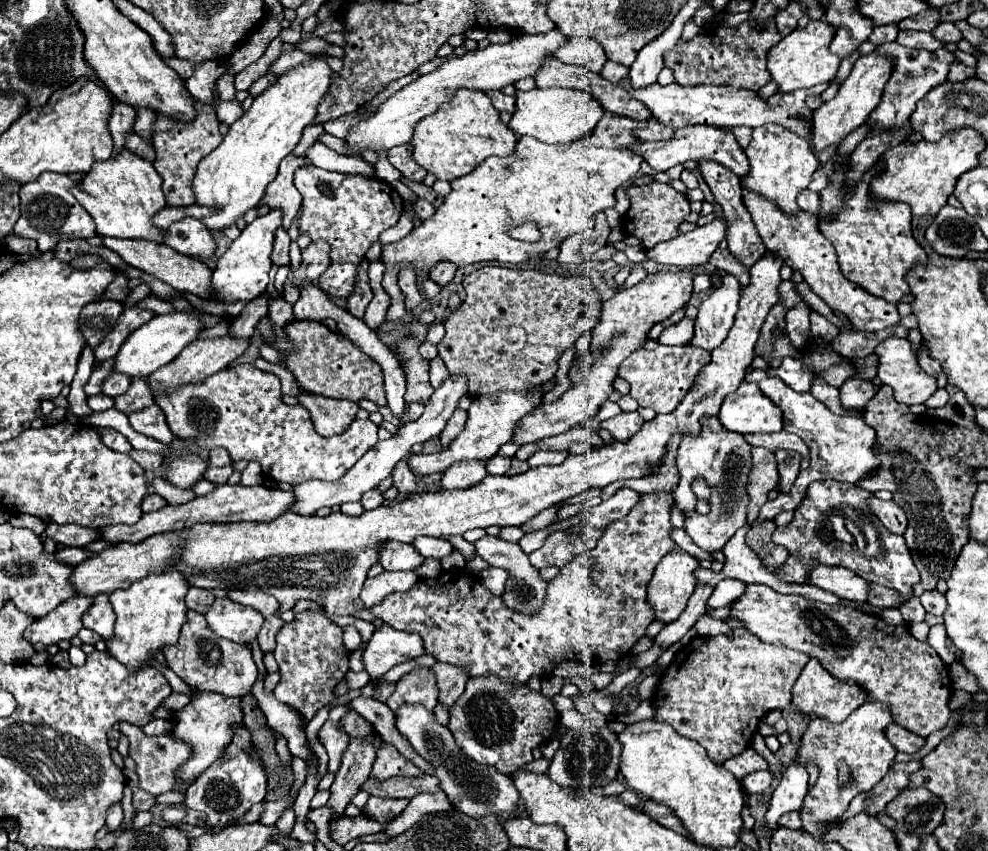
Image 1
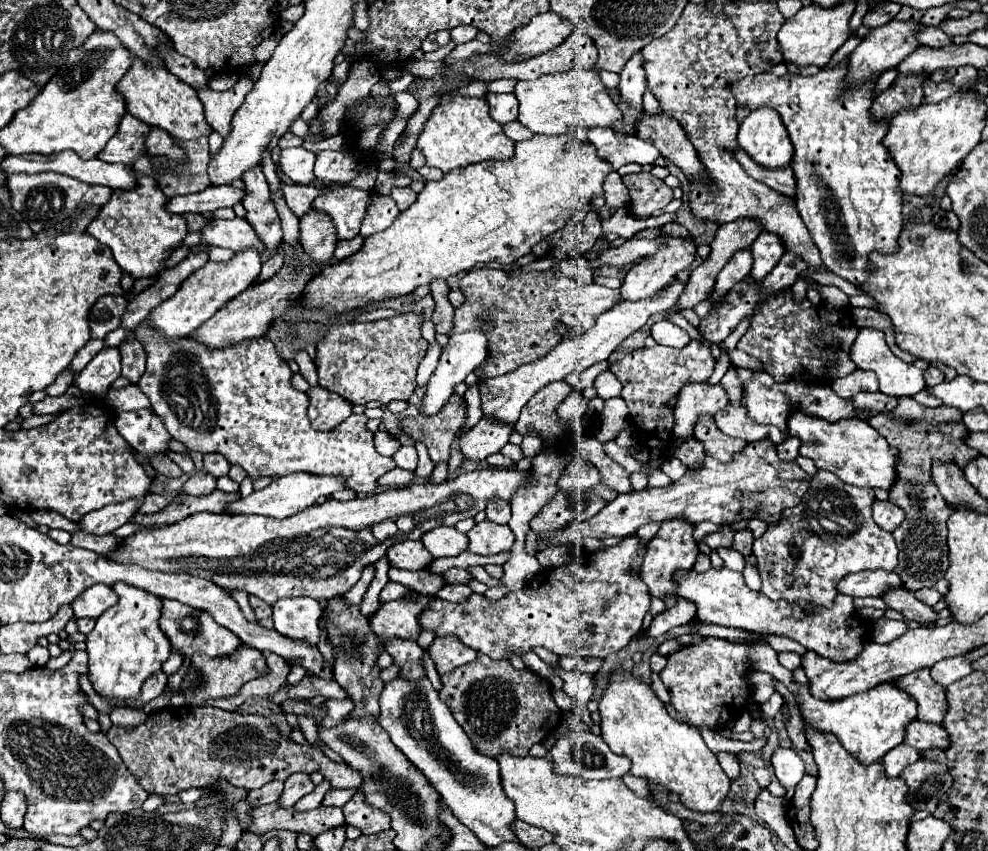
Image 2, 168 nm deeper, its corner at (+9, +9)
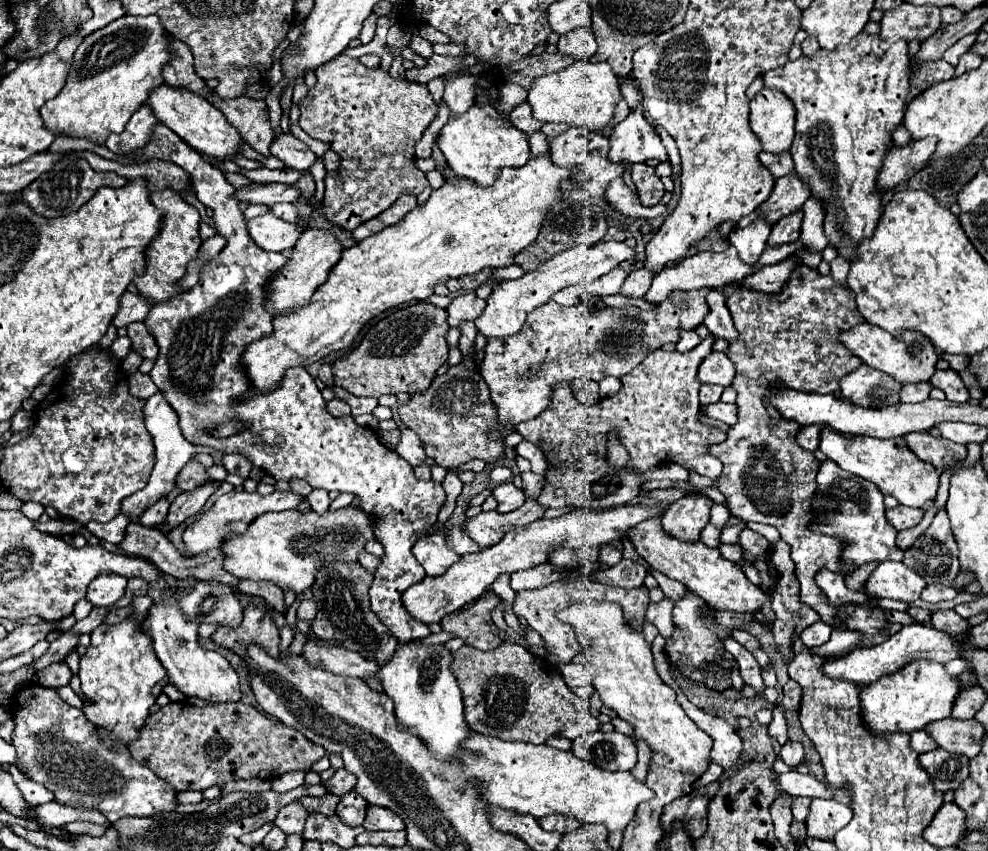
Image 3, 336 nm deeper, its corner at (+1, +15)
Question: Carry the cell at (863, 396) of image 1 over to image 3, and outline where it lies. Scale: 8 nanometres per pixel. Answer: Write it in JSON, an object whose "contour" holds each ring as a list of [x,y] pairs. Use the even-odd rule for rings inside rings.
{"contour":[[[861,364],[857,370],[841,378],[839,388],[839,396],[843,400],[849,400],[857,406],[883,408],[899,402],[899,390],[903,386],[897,384],[897,380],[891,376],[885,376],[885,372]]]}

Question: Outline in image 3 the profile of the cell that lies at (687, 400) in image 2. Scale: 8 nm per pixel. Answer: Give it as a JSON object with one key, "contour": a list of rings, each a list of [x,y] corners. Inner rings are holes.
{"contour":[[[711,352],[701,364],[699,364],[699,382],[701,384],[719,384],[723,388],[731,386],[735,368],[733,362],[723,352]]]}

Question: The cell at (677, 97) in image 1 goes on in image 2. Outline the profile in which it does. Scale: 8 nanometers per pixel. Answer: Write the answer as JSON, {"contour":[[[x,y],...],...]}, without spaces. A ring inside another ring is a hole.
{"contour":[[[841,62],[833,70],[821,70],[815,76],[791,76],[785,74],[781,78],[763,72],[755,76],[745,76],[737,82],[733,82],[733,98],[737,100],[737,106],[747,106],[749,110],[757,108],[773,108],[779,112],[783,126],[789,132],[789,138],[795,146],[795,156],[793,156],[793,172],[797,178],[797,210],[809,228],[815,246],[821,252],[821,258],[825,266],[849,280],[851,284],[861,286],[863,282],[869,280],[873,274],[869,254],[871,252],[881,252],[881,254],[891,254],[899,250],[899,236],[903,230],[903,216],[901,216],[901,204],[903,204],[903,194],[899,190],[899,170],[897,164],[891,160],[887,148],[881,144],[881,140],[887,134],[889,122],[873,122],[871,120],[871,90],[873,82],[867,82],[865,86],[857,88],[847,88],[847,84],[841,80],[845,76],[847,62]]]}

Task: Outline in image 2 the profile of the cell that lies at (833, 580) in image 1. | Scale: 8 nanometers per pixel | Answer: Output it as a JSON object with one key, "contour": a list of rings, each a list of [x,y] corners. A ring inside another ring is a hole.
{"contour":[[[855,572],[847,574],[837,582],[837,592],[847,594],[847,596],[881,596],[887,592],[891,586],[901,586],[901,580],[895,572]]]}

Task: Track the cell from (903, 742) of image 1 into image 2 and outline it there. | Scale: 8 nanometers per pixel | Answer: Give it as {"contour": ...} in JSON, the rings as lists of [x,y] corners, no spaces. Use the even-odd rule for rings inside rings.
{"contour":[[[913,720],[907,726],[903,744],[907,744],[907,746],[917,748],[917,750],[923,752],[923,750],[929,750],[929,748],[941,748],[941,746],[945,748],[945,746],[949,746],[949,736],[937,724],[925,724],[925,722]]]}

